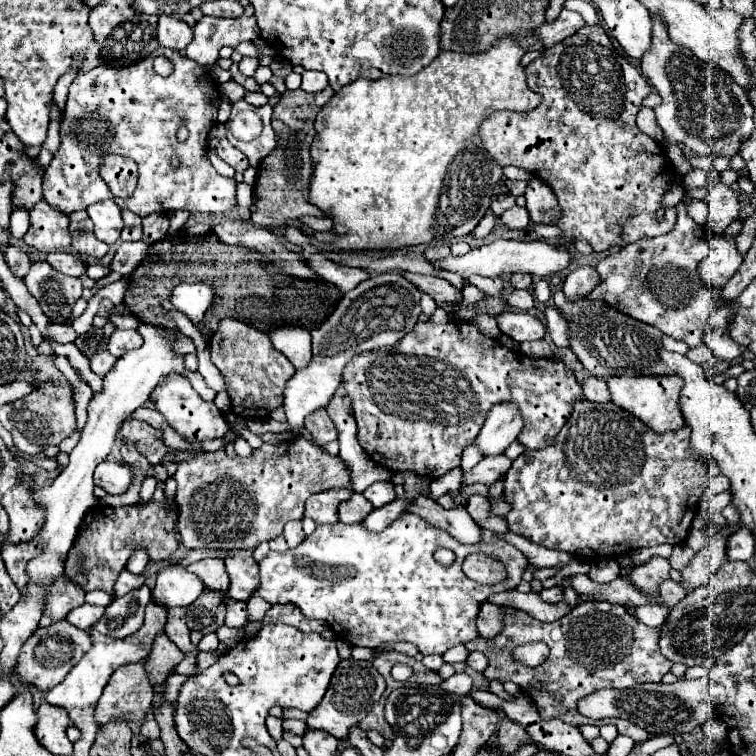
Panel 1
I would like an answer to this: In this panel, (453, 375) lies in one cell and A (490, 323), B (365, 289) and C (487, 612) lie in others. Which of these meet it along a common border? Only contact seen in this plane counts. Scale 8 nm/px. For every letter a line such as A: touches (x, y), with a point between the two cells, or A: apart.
A: touches (484, 333)
B: touches (373, 349)
C: apart

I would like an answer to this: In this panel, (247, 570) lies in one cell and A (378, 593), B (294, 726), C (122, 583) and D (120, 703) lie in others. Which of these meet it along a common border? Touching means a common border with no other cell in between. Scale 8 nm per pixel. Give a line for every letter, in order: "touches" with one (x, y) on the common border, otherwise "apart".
A: touches (259, 577)
B: apart
C: apart
D: apart

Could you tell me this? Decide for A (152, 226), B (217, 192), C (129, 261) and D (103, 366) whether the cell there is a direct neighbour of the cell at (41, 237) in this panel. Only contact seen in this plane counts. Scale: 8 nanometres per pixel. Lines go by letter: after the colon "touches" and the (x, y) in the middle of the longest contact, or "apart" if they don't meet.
A: apart
B: touches (55, 208)
C: apart
D: apart

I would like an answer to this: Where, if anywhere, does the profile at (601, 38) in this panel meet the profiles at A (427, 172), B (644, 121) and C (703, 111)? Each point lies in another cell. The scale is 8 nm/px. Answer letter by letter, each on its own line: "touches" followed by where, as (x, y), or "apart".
A: touches (513, 110)
B: touches (642, 130)
C: touches (646, 79)

